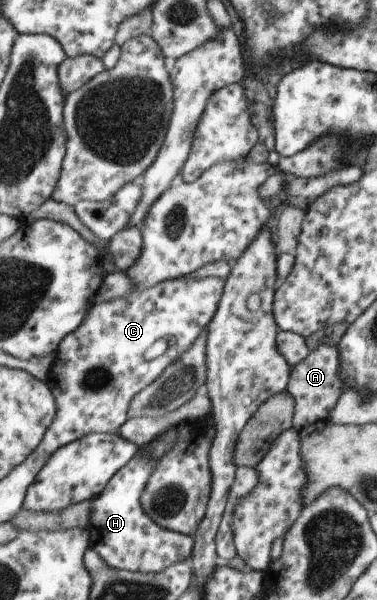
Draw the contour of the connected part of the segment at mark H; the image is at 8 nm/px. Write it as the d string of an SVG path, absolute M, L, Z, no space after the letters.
M176 431L165 432L147 446L138 448L137 454L113 475L104 491L90 502L91 526L86 530L92 540L91 548L95 549L110 567L155 574L175 563L190 560L194 537L160 527L145 514L140 503L141 493L154 464L163 453L174 447L177 439Z

